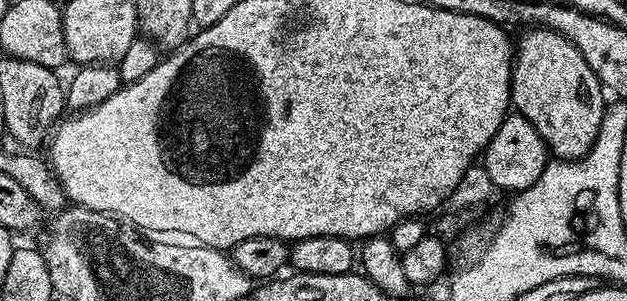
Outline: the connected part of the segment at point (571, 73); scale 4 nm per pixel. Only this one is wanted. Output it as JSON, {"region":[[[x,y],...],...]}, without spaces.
{"region":[[[530,28],[522,39],[517,39],[516,53],[512,58],[510,71],[510,101],[513,109],[522,114],[540,132],[546,142],[547,151],[555,159],[573,160],[583,158],[592,148],[596,140],[596,132],[600,132],[600,120],[604,109],[602,94],[604,87],[598,77],[588,68],[584,56],[558,31],[549,28]]]}

